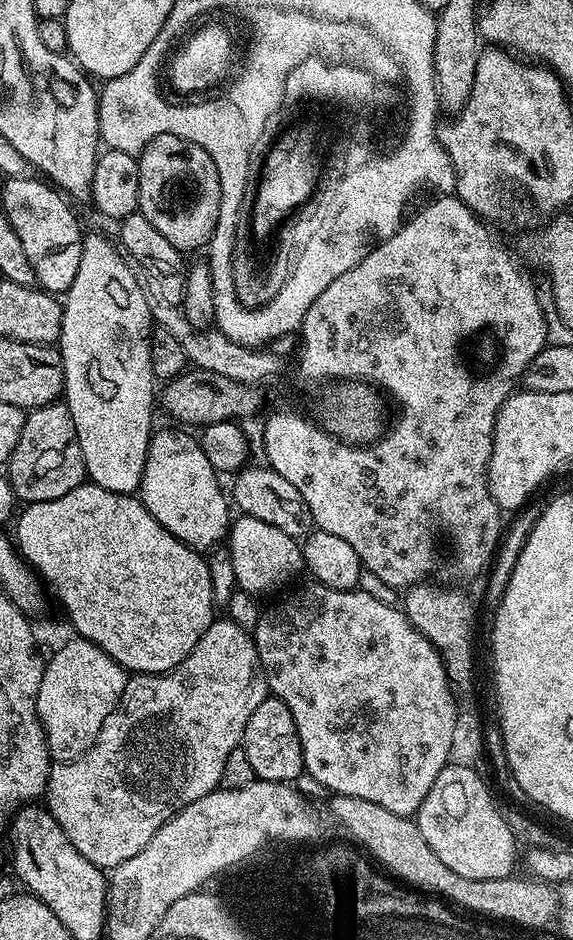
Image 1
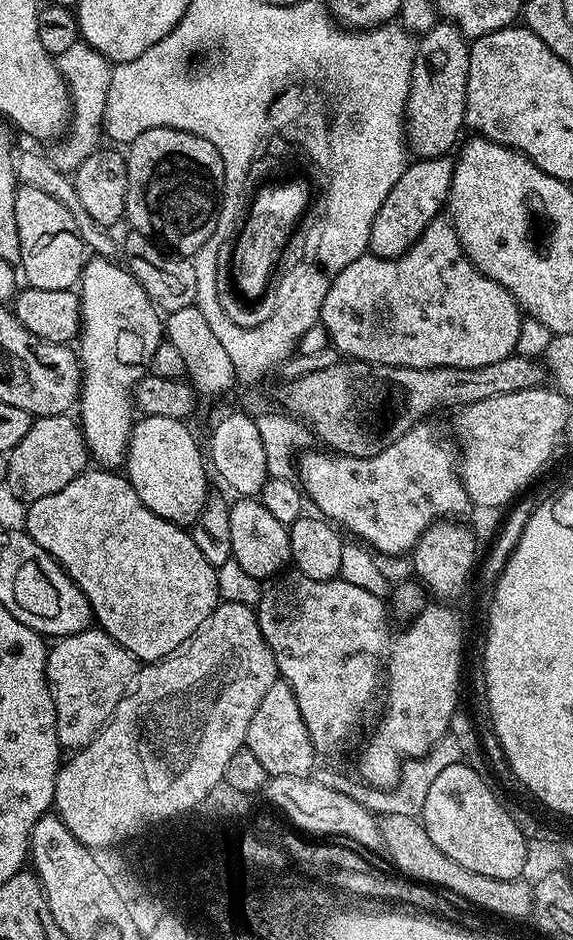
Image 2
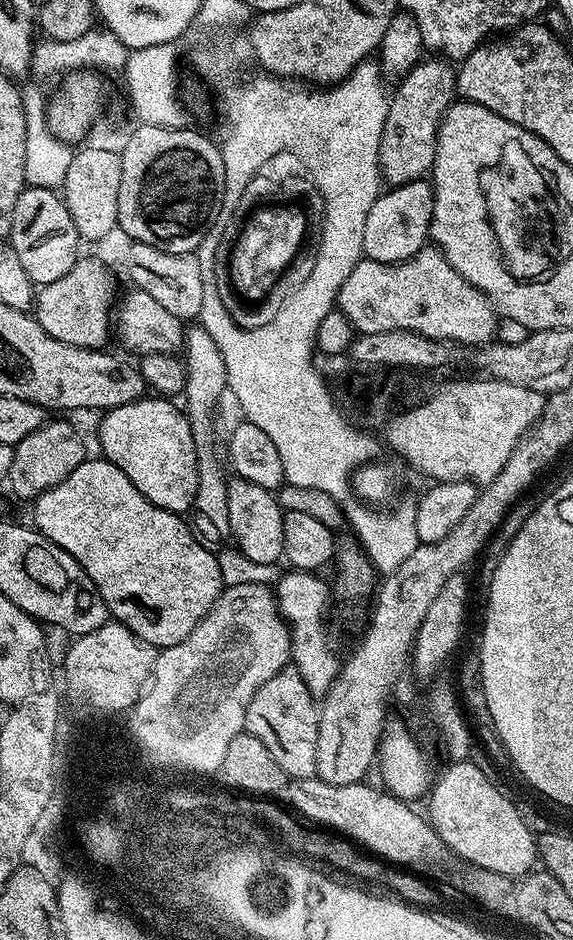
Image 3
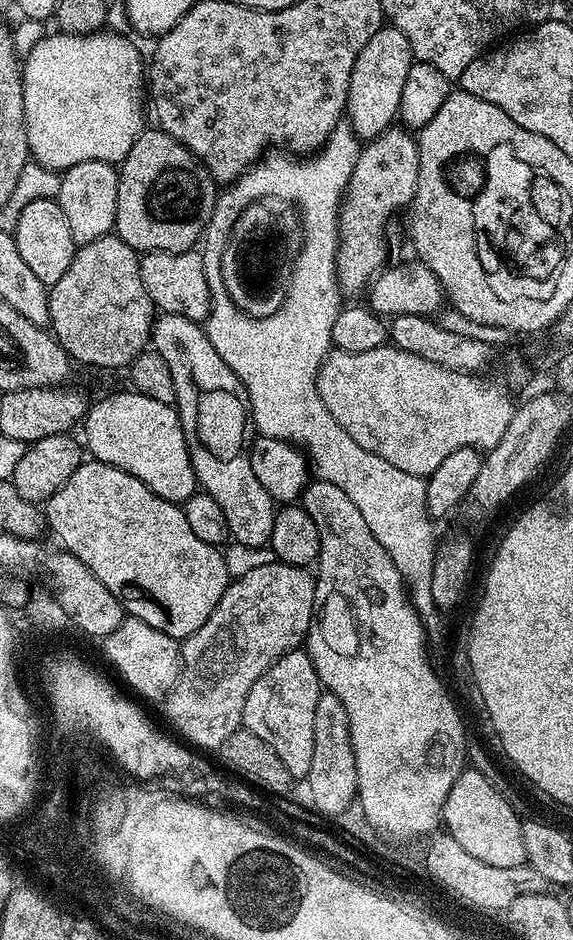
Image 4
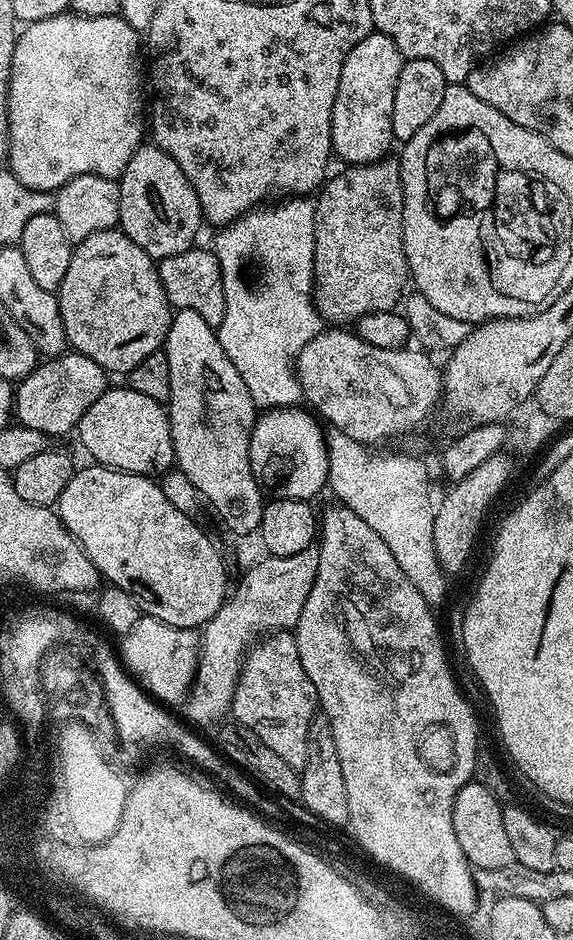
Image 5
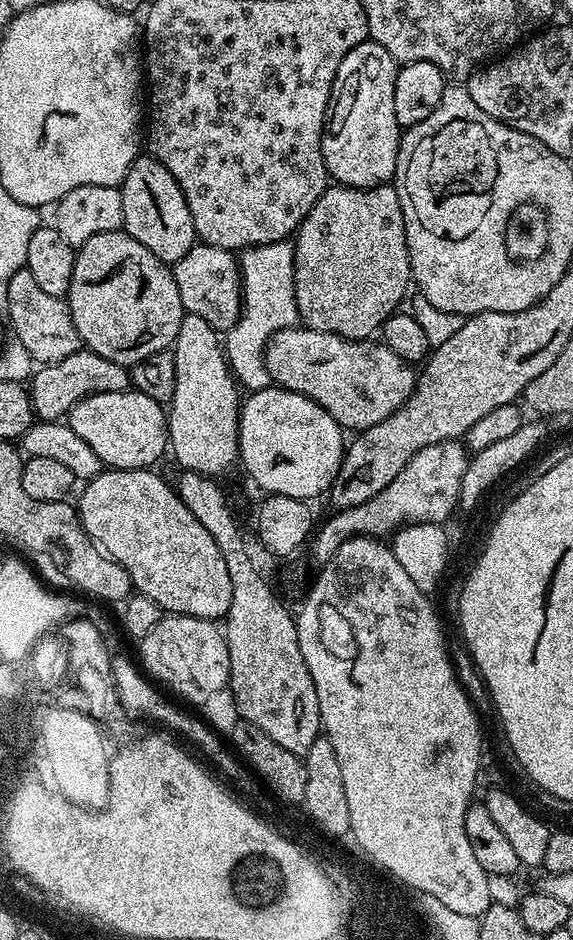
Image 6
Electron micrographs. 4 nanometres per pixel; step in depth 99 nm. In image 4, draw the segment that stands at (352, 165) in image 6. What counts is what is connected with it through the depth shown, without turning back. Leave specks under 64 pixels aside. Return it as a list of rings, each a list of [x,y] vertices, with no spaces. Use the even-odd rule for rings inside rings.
[[[380,27],[374,38],[370,38],[366,46],[362,46],[362,54],[358,54],[358,62],[354,62],[354,70],[350,74],[346,109],[347,123],[361,141],[373,140],[376,136],[381,136],[387,128],[393,127],[400,114],[406,76],[413,63],[410,42],[406,42],[406,34],[402,34],[402,30],[397,28]]]

